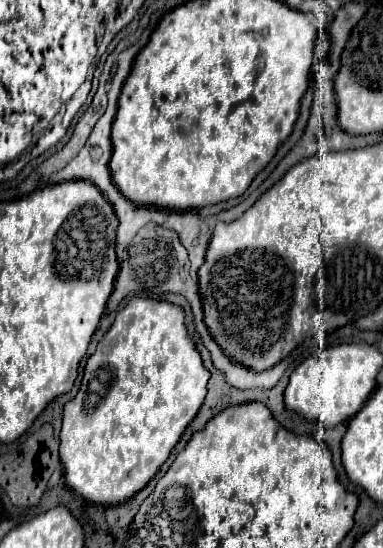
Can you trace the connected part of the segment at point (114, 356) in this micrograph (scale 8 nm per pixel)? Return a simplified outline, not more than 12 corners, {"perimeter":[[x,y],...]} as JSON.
{"perimeter":[[131,299],[63,409],[65,483],[141,491],[211,373],[179,305]]}

